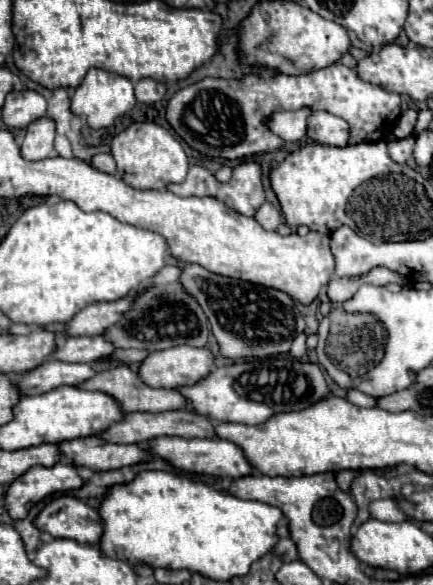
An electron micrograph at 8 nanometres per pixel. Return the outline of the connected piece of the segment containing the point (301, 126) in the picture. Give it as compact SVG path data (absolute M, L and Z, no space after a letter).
M299 108L293 112L275 112L269 118L269 128L285 142L299 142L307 138L307 120L313 114L311 108Z

